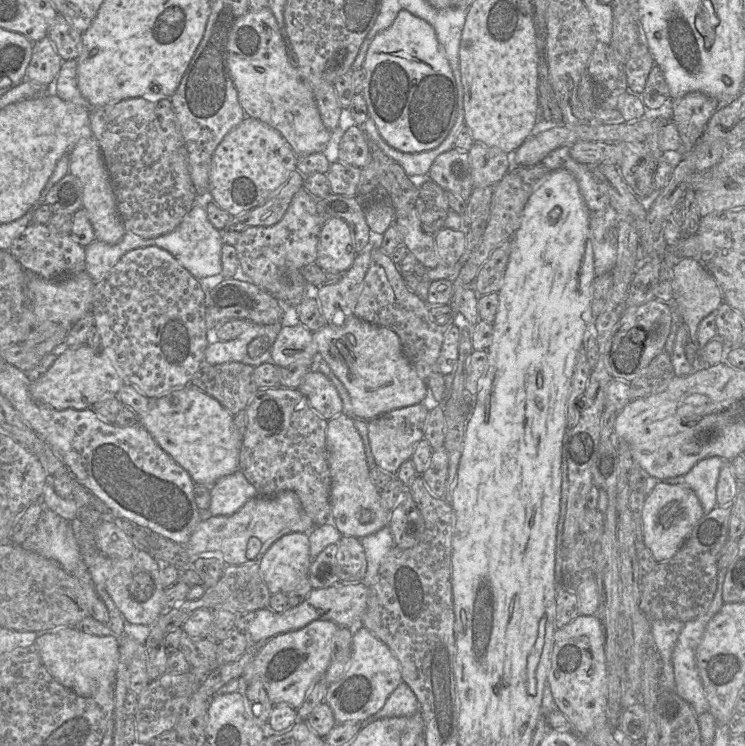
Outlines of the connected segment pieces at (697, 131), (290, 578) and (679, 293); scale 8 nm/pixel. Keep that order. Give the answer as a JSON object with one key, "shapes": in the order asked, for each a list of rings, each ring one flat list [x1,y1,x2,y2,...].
{"shapes":[[[690,92,671,101,671,121,679,132,683,155,695,147,719,106,715,99,700,92]],[[293,532,282,536,270,546,262,557,259,570,272,595,289,594,297,588,304,578,309,577,311,563,308,533]],[[683,258,673,267,672,289,674,308,689,332,690,343,697,344,697,328,699,323,710,313,715,313,723,303,723,294,713,276,697,258]]]}

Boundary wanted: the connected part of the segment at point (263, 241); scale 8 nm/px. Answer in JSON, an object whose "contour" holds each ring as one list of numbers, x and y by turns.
{"contour":[[303,187,293,197,285,215,275,225,248,227,243,230,235,245,240,269,245,280,271,294,277,301,291,305,300,304,305,297,317,297,318,287,313,287,304,279,301,269,317,260,319,235,325,222,317,211,316,199]]}

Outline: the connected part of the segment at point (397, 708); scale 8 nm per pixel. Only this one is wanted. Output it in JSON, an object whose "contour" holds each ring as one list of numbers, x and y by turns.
{"contour":[[403,683,389,695,384,706,374,715,361,722,361,728,380,718,412,716,420,712,419,701,411,688]]}

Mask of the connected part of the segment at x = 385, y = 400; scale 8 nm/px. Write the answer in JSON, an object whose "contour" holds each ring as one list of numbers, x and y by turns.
{"contour":[[353,315,343,326,331,327,326,324,320,330,313,332,313,339,317,345,318,356,327,362,347,389,354,414,358,419,369,421,391,410,427,400,429,395,427,383,418,376,416,369,404,355,400,339,394,331,370,324]]}

